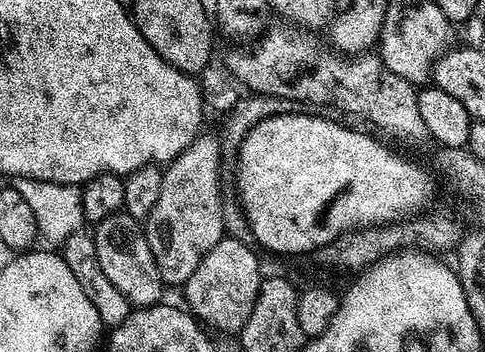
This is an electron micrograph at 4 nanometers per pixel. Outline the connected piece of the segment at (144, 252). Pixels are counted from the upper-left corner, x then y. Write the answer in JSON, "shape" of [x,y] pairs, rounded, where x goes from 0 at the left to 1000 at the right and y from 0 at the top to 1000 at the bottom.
{"shape":[[[247,599],[200,628],[192,639],[190,668],[198,699],[198,733],[206,733],[206,767],[214,767],[223,801],[264,847],[276,875],[311,875],[336,849],[338,810],[330,790],[330,767],[322,756],[322,733],[313,733],[313,710],[305,699],[295,639]]]}

